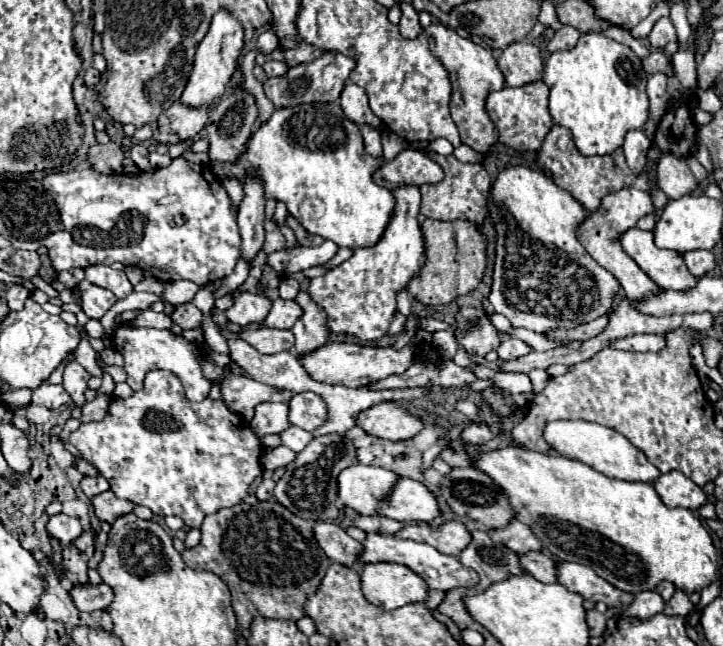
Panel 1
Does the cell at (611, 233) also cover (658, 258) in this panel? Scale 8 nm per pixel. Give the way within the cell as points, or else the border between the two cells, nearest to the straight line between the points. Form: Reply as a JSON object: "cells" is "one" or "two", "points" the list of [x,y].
{"cells":"two","points":[[637,226],[623,233],[620,240],[623,251],[662,290]]}

